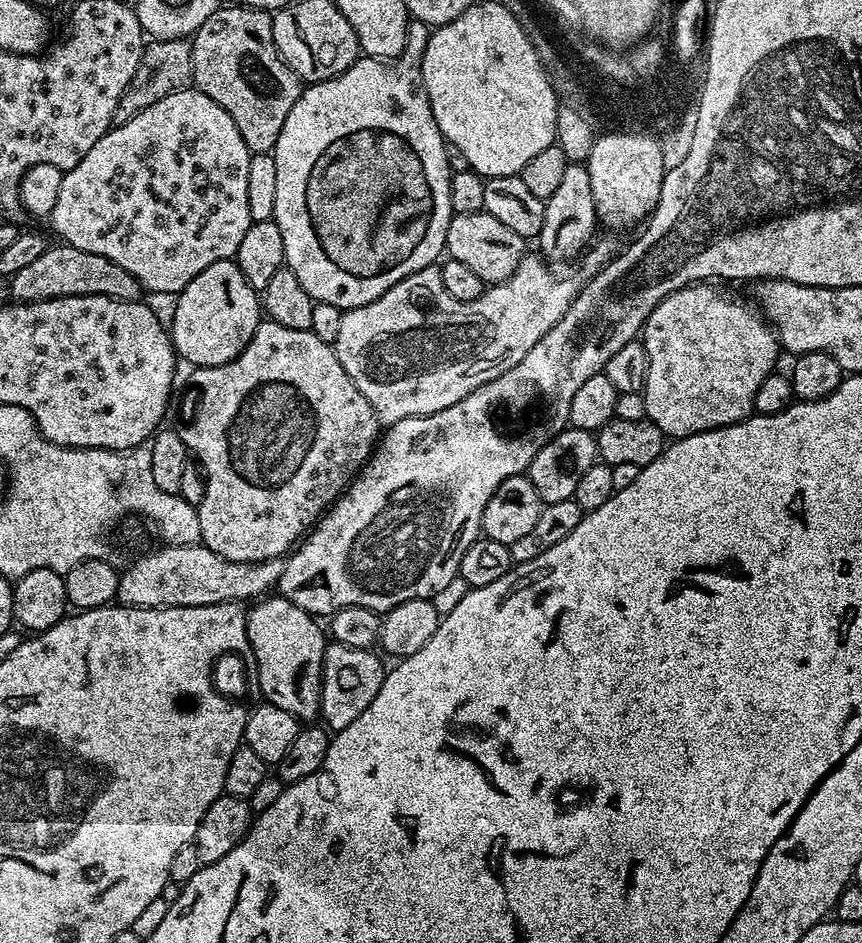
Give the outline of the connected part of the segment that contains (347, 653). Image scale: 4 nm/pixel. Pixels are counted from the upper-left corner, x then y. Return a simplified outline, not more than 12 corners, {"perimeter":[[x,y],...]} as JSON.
{"perimeter":[[325,647],[320,716],[346,730],[382,690],[367,648]]}

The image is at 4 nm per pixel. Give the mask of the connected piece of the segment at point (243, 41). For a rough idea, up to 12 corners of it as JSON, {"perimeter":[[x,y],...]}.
{"perimeter":[[221,6],[191,37],[192,78],[271,152],[302,81],[260,8]]}

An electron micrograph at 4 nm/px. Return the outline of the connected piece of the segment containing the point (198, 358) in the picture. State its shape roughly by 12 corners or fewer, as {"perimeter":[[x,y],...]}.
{"perimeter":[[235,259],[175,297],[172,346],[222,366],[254,338],[262,300]]}

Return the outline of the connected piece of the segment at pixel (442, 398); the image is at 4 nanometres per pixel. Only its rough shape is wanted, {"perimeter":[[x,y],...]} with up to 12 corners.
{"perimeter":[[526,254],[474,302],[423,268],[344,312],[381,425],[518,366],[578,291]]}

